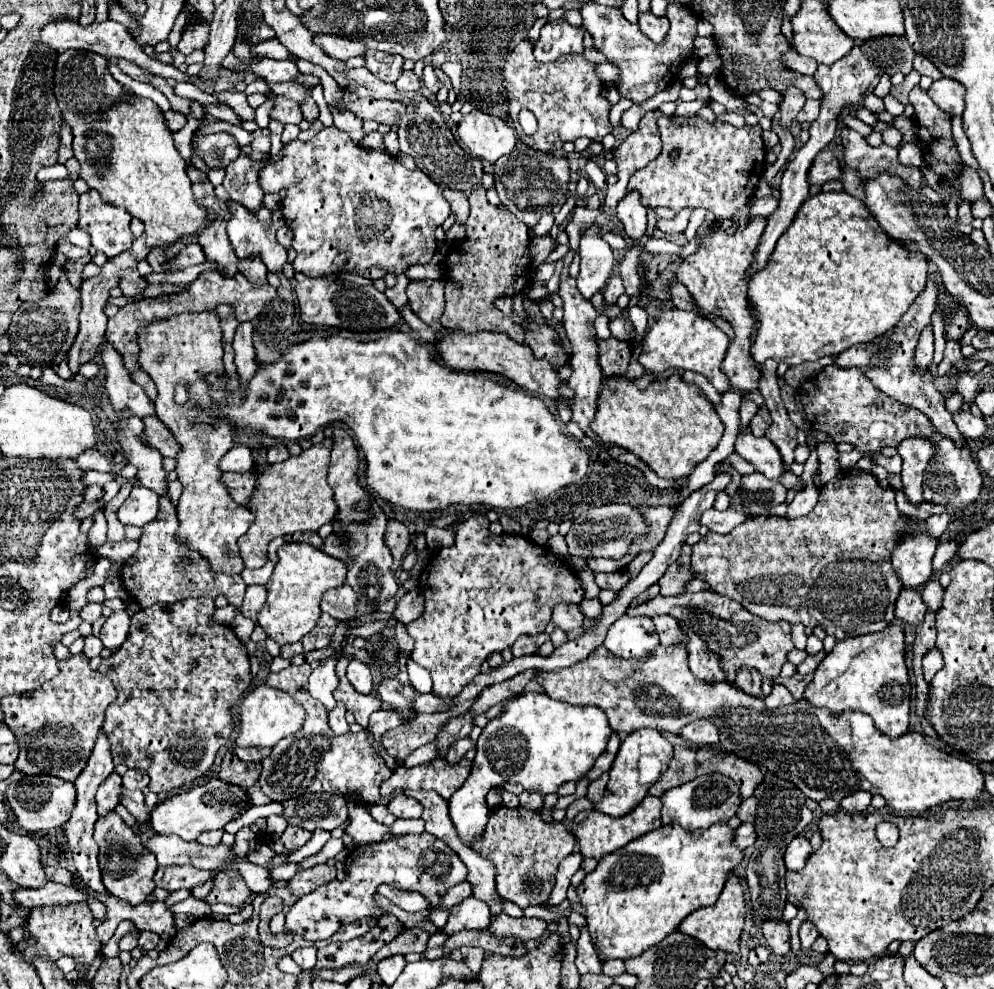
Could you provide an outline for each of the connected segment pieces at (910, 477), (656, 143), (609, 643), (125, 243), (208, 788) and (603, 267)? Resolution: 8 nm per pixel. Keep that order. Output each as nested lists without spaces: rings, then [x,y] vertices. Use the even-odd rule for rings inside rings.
[[[908,438],[898,446],[898,454],[902,458],[902,490],[910,504],[922,504],[922,474],[934,454],[934,444],[922,438]]]
[[[658,110],[646,112],[640,120],[638,130],[634,130],[618,148],[616,148],[616,164],[618,164],[618,182],[606,188],[606,200],[604,204],[608,208],[616,208],[620,198],[626,192],[628,178],[638,170],[644,168],[650,160],[654,160],[660,154],[662,142],[658,132],[658,118],[662,114]]]
[[[620,616],[604,640],[604,648],[620,658],[644,658],[654,646],[658,646],[658,634],[648,616]]]
[[[88,190],[80,196],[78,212],[78,228],[90,234],[92,246],[98,252],[104,252],[108,258],[112,258],[132,246],[132,216],[128,210],[106,204],[96,190]]]
[[[218,778],[208,780],[202,786],[196,786],[188,792],[176,794],[166,798],[164,802],[160,802],[152,812],[150,812],[150,824],[154,828],[154,832],[158,834],[176,834],[182,840],[196,840],[200,836],[200,832],[204,830],[214,830],[214,828],[224,828],[224,824],[228,824],[232,820],[232,816],[240,814],[248,802],[246,802],[246,792],[240,790],[238,786],[226,784]]]
[[[584,238],[580,242],[578,254],[582,258],[580,274],[576,278],[578,290],[584,298],[590,300],[592,294],[600,292],[606,286],[614,266],[614,256],[610,246],[598,238]]]

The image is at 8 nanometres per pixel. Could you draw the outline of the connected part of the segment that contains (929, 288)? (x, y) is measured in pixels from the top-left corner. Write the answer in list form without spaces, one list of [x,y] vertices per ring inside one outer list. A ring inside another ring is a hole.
[[[928,276],[924,294],[910,306],[910,310],[900,318],[900,322],[894,328],[890,328],[884,336],[880,336],[868,344],[856,344],[856,346],[848,348],[846,352],[842,352],[836,358],[836,364],[840,368],[850,368],[850,366],[860,368],[880,392],[888,394],[894,400],[900,400],[906,406],[912,406],[912,408],[924,412],[940,434],[948,436],[956,446],[962,446],[966,440],[958,432],[950,412],[944,408],[944,396],[936,390],[932,380],[924,380],[926,372],[916,372],[916,364],[914,364],[914,348],[916,348],[918,336],[920,336],[922,328],[930,324],[930,316],[936,308],[936,302],[938,302],[938,288],[936,288],[934,280]]]

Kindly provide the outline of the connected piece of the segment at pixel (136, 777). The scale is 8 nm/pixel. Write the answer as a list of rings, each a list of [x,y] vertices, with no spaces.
[[[130,768],[124,776],[122,776],[122,786],[128,788],[128,790],[142,790],[146,788],[150,782],[148,774],[142,772],[142,770],[136,770],[136,768]]]

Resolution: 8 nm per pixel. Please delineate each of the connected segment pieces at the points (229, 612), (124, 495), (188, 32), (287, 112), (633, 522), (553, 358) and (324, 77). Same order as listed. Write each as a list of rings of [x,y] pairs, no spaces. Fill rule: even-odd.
[[[228,604],[224,608],[216,608],[212,614],[212,620],[216,620],[216,624],[228,624],[230,616],[234,616],[234,614],[236,614],[236,610]]]
[[[126,483],[122,485],[118,494],[107,504],[104,515],[108,524],[107,540],[111,542],[120,542],[125,538],[124,525],[118,520],[116,510],[128,498],[132,490],[132,485]]]
[[[190,22],[188,28],[182,34],[182,40],[178,44],[178,50],[182,54],[190,54],[196,48],[204,48],[208,42],[208,24],[198,24],[198,22]]]
[[[272,92],[266,94],[266,98],[274,98],[274,108],[270,112],[272,120],[278,120],[282,124],[300,124],[302,112],[300,112],[298,102],[294,102],[292,98],[286,98],[286,96],[274,96]]]
[[[606,504],[600,508],[590,508],[586,514],[572,522],[572,528],[566,534],[568,554],[570,556],[602,556],[602,558],[622,558],[628,552],[630,542],[638,536],[648,532],[648,524],[640,516],[640,512],[628,504]]]
[[[522,322],[522,326],[524,326],[524,344],[530,346],[536,358],[548,360],[554,368],[560,368],[568,362],[564,348],[554,344],[554,338],[556,338],[554,330],[542,328],[536,322]]]
[[[294,56],[292,60],[296,62],[296,66],[298,66],[300,72],[310,72],[310,74],[316,74],[316,76],[320,78],[324,90],[324,98],[328,105],[336,105],[340,102],[342,90],[338,84],[336,84],[336,80],[334,80],[324,68],[316,66],[316,64],[310,64],[310,62],[306,62],[306,60],[300,60],[300,58],[296,58],[296,56]]]

